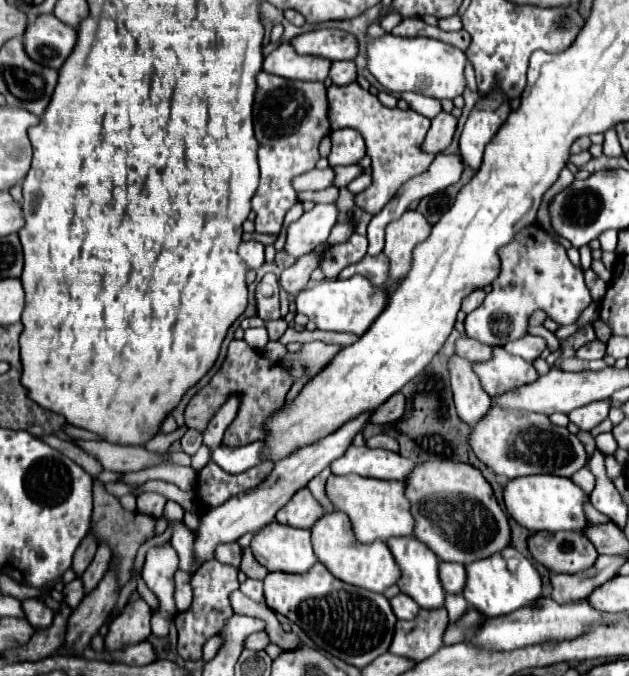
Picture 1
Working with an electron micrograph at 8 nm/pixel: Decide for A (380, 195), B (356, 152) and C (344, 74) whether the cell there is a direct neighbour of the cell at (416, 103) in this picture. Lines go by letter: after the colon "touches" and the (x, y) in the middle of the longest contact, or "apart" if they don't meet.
A: touches (420, 113)
B: apart
C: apart

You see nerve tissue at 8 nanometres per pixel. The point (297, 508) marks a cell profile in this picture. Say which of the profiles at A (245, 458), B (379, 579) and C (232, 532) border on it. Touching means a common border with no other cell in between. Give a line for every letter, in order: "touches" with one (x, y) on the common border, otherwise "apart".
A: apart
B: touches (317, 519)
C: touches (289, 500)

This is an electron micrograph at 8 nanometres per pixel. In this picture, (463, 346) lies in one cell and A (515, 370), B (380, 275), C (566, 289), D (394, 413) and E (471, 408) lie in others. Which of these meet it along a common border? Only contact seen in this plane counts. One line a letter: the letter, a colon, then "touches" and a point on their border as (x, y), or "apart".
A: touches (485, 361)
B: apart
C: touches (479, 341)
D: apart
E: touches (464, 358)

